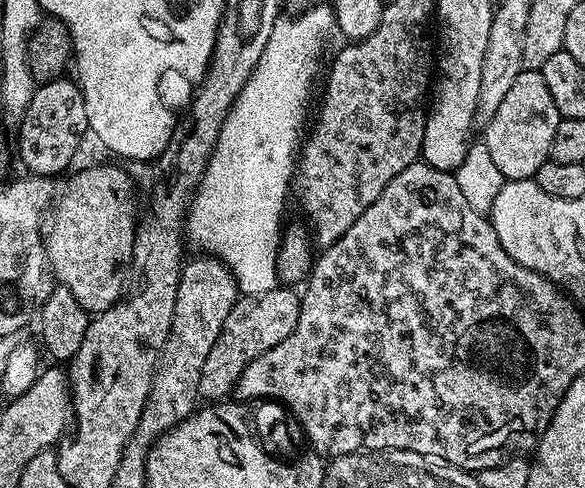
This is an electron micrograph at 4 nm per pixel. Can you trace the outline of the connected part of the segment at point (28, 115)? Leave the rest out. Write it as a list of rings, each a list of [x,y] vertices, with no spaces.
[[[61,75],[53,80],[37,84],[33,97],[19,118],[20,134],[16,137],[16,149],[20,152],[20,161],[29,174],[37,177],[55,178],[76,157],[84,133],[89,132],[86,119],[86,103],[75,80]]]

